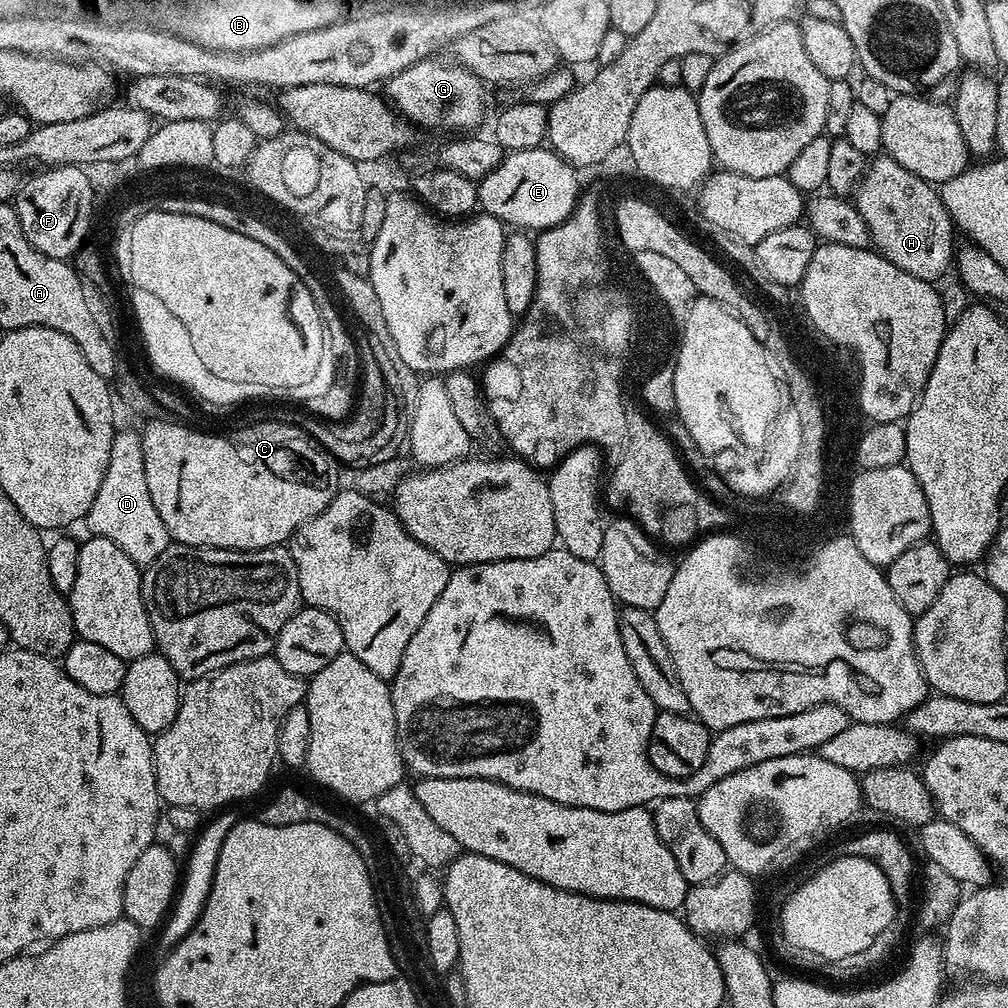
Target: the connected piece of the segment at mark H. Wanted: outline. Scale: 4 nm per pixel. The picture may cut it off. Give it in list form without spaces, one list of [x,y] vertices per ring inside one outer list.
[[[880,154],[867,165],[864,175],[854,189],[854,203],[858,214],[862,214],[862,222],[866,222],[866,230],[870,230],[875,251],[885,256],[898,270],[906,270],[906,274],[914,274],[914,278],[922,278],[929,282],[943,281],[948,268],[954,264],[954,247],[952,248],[952,232],[954,225],[946,206],[942,202],[939,191],[928,184],[918,174],[910,174],[906,166],[898,166],[894,158]]]

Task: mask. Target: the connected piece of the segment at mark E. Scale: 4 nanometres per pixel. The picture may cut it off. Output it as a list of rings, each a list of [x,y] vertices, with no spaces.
[[[541,146],[530,150],[518,150],[505,155],[502,163],[478,181],[478,204],[487,215],[498,218],[505,225],[517,224],[517,229],[543,230],[558,226],[576,208],[582,195],[577,169],[563,160],[551,147]]]

